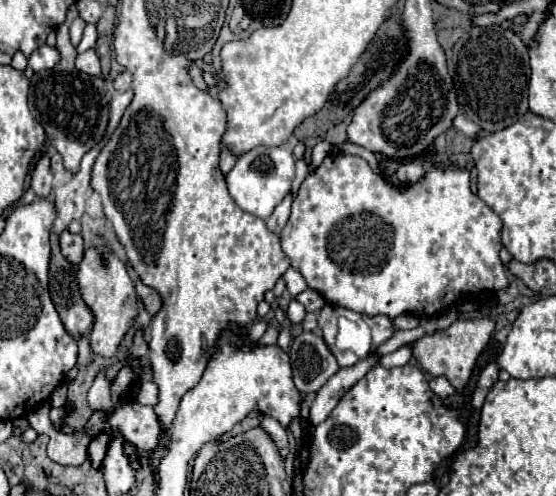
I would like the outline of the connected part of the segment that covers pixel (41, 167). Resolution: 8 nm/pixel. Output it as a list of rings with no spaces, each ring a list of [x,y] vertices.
[[[47,155],[39,157],[39,161],[35,163],[35,169],[33,169],[33,175],[31,175],[31,189],[41,199],[49,197],[49,193],[53,191],[53,173],[51,173]]]

